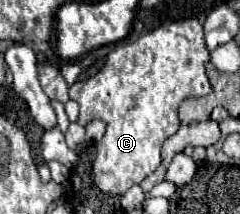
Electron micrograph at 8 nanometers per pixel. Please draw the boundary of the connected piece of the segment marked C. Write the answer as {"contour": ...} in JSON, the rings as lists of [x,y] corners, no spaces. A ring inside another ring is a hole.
{"contour":[[[182,19],[162,25],[146,35],[140,35],[136,41],[114,47],[104,67],[86,81],[76,81],[70,87],[70,99],[80,105],[78,123],[86,127],[90,121],[102,121],[106,125],[104,137],[96,143],[96,159],[92,163],[94,185],[108,195],[124,195],[132,185],[140,185],[150,173],[158,169],[162,163],[162,145],[168,137],[172,137],[178,127],[178,107],[184,99],[190,97],[206,97],[212,93],[212,85],[206,77],[206,63],[210,59],[210,51],[206,49],[202,37],[202,25],[198,19]]]}

